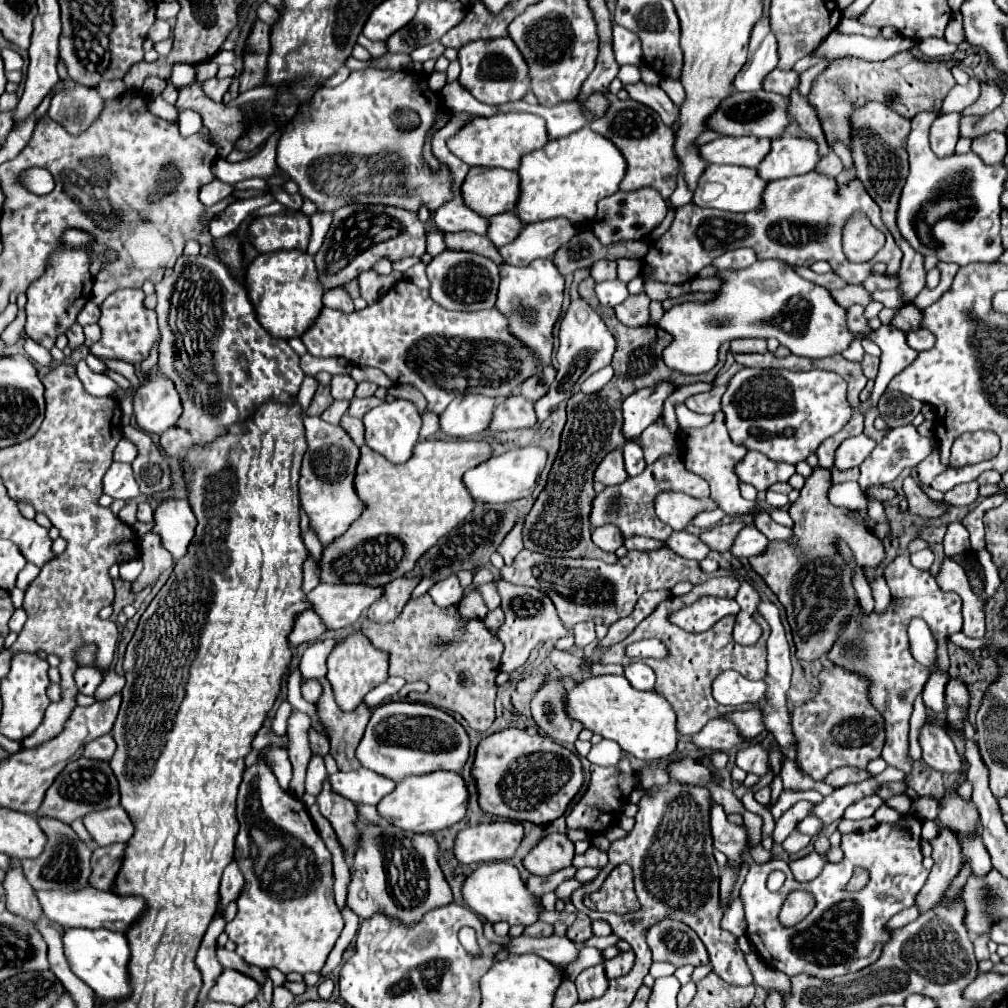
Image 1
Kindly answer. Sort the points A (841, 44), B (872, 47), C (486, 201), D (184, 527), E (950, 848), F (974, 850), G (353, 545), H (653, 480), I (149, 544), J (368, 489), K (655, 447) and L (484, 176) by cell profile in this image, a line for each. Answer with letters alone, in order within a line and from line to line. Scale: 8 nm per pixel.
A B
C L
D
E
F
G J
H
I
K

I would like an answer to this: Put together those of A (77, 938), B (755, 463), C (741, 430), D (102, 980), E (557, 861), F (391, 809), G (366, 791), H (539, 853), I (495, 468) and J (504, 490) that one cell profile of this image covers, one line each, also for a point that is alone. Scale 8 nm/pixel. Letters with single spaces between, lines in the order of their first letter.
A D
B
C
E H
F
G
I J

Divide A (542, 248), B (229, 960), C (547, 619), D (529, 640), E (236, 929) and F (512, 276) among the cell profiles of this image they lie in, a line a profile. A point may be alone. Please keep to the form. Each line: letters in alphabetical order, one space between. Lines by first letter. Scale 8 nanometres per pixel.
A
B
C D
E
F

